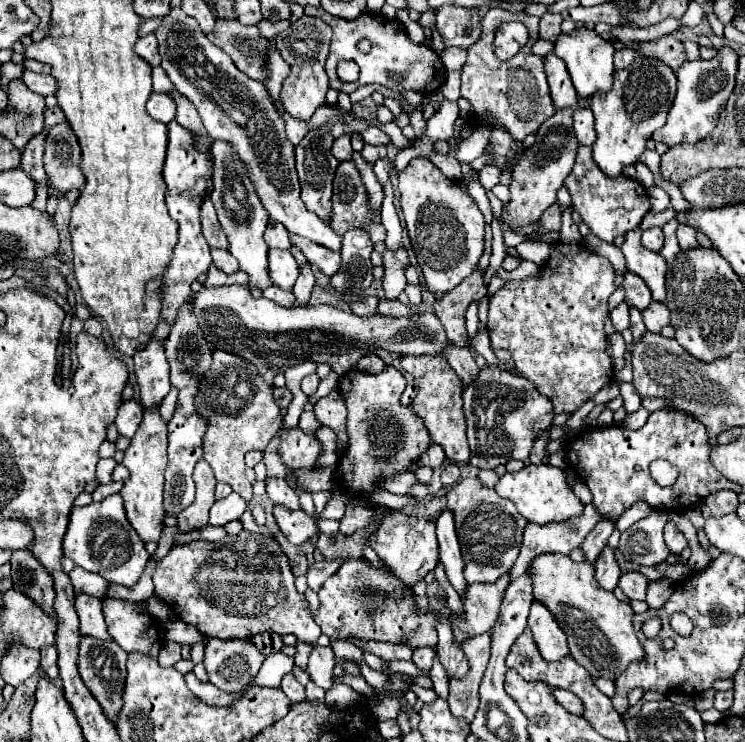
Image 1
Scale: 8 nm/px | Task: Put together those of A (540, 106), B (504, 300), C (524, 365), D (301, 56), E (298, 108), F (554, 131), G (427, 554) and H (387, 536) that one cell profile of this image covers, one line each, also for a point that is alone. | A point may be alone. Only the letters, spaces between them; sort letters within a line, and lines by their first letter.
A
B C
D E
F
G H

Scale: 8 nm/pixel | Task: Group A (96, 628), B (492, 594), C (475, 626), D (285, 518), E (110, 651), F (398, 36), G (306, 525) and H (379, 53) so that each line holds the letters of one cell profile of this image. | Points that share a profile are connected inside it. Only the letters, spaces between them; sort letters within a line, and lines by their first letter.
A
B C
D G
E
F H

